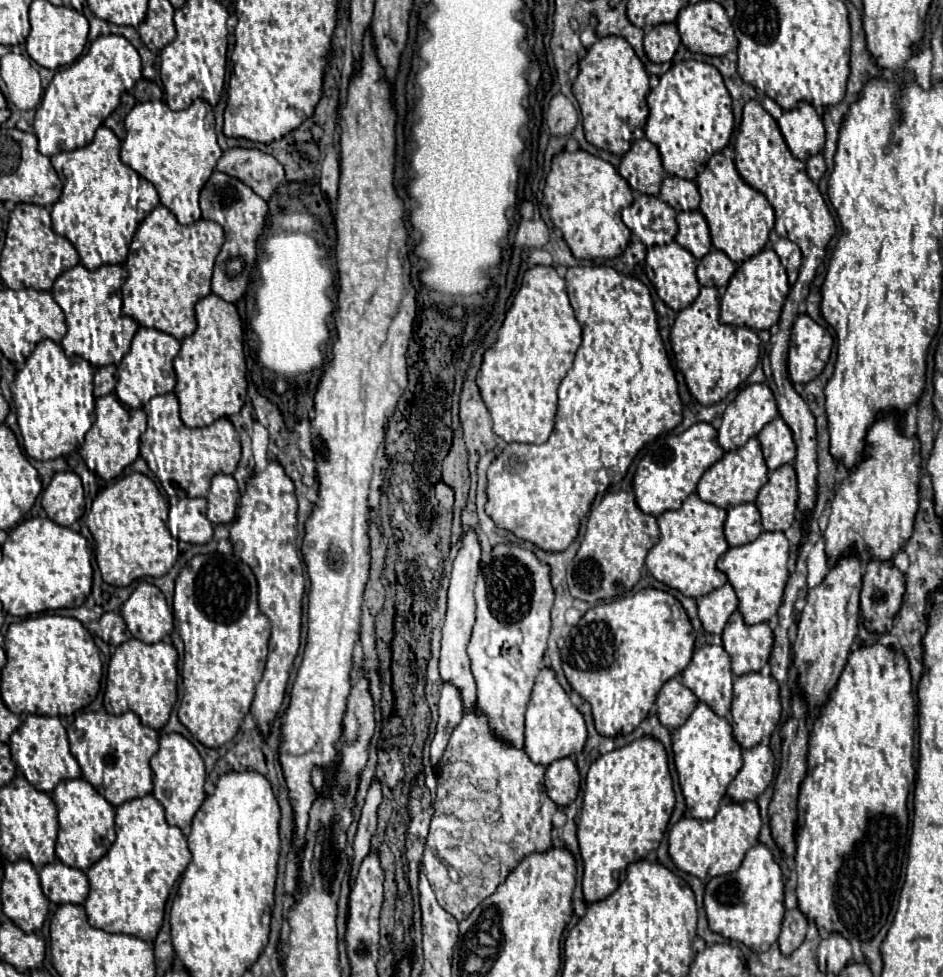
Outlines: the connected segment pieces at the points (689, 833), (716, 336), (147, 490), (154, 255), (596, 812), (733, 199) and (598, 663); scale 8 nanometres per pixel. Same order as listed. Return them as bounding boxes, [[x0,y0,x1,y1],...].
[[669,798,761,880],[671,288,759,406],[87,474,179,588],[123,204,225,340],[577,738,675,902],[695,152,775,264],[561,588,695,736]]

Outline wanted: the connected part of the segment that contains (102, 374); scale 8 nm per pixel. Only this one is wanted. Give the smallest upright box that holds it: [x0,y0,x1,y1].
[95,366,117,398]

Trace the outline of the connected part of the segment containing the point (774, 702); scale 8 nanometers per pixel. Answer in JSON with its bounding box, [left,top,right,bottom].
[731,672,781,748]

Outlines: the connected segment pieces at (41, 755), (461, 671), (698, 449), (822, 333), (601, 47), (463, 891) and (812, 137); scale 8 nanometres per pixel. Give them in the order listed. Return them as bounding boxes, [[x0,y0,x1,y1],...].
[[11,716,81,792],[439,532,481,712],[633,422,725,518],[787,314,833,384],[573,36,649,156],[423,712,557,920],[777,102,825,162]]

